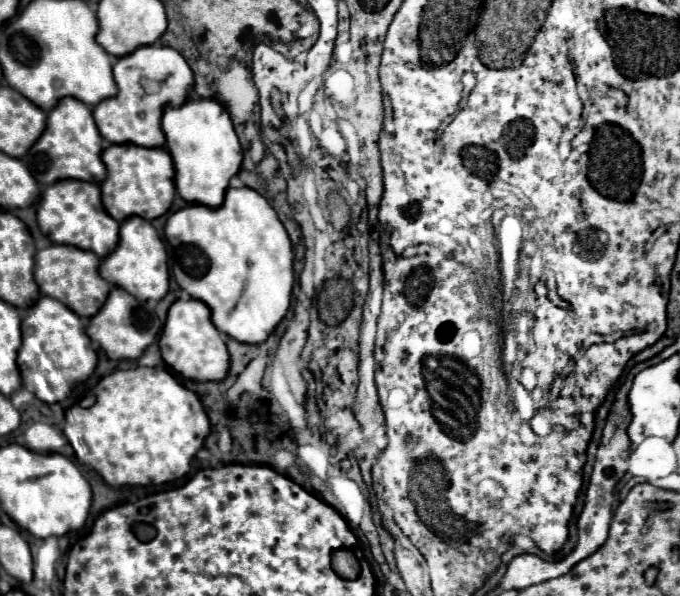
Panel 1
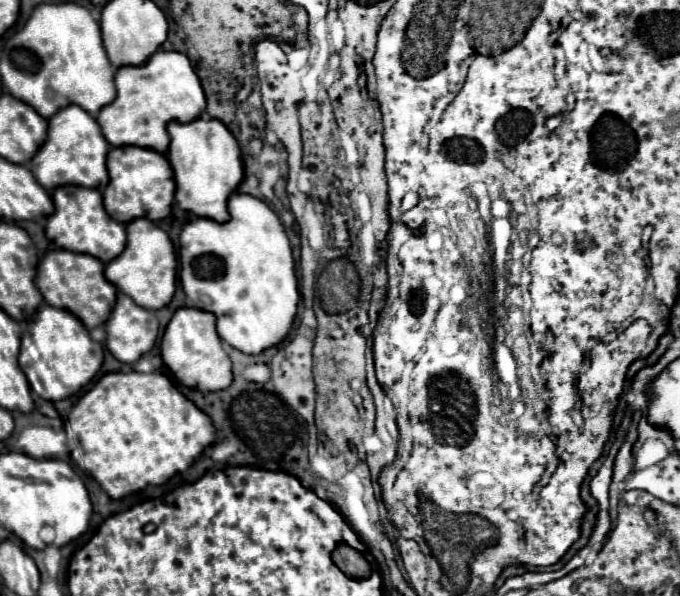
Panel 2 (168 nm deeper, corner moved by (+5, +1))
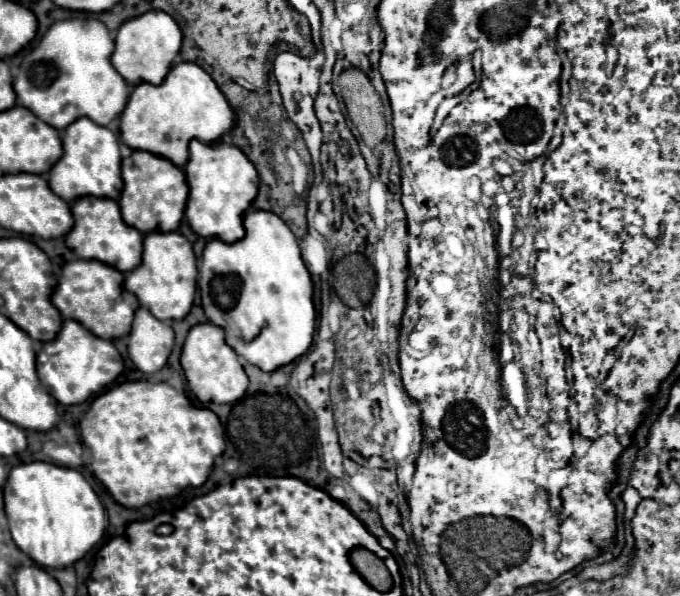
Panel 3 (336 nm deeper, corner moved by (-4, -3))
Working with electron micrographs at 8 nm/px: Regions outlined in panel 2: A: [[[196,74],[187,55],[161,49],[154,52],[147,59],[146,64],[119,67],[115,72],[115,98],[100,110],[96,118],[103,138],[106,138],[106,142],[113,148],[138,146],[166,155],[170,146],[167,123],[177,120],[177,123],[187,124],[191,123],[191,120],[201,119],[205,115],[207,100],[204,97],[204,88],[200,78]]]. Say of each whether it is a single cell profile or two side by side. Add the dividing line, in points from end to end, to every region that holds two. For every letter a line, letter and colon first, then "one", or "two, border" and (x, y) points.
A: one

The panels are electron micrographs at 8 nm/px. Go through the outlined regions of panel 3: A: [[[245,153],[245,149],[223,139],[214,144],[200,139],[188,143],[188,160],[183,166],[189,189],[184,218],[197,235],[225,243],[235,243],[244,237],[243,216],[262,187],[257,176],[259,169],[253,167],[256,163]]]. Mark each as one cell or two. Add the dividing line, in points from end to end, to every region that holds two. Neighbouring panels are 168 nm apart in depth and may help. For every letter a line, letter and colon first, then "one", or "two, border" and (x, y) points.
A: one

